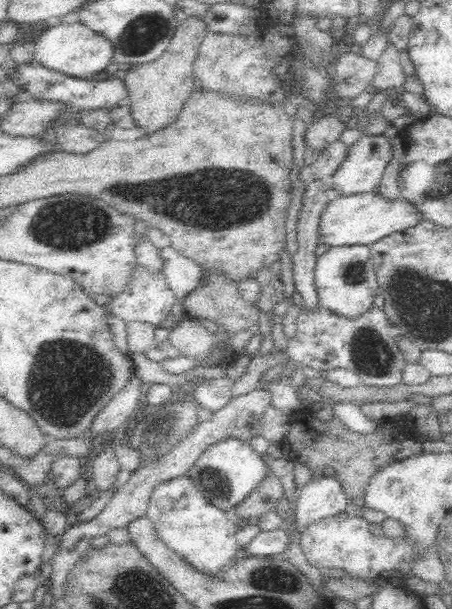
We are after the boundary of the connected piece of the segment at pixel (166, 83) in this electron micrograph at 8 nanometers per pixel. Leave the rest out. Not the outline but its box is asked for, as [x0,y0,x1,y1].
[121,16,208,132]

